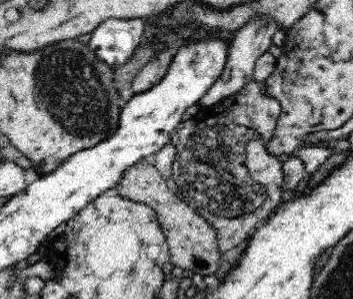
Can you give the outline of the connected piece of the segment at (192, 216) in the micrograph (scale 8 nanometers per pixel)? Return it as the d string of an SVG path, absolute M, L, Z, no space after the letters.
M145 160L128 167L121 181L116 185L120 198L150 205L155 211L162 233L168 244L169 257L180 269L190 269L195 275L213 276L220 265L221 253L218 249L216 230L200 214L192 209L184 200L170 192L160 171Z

